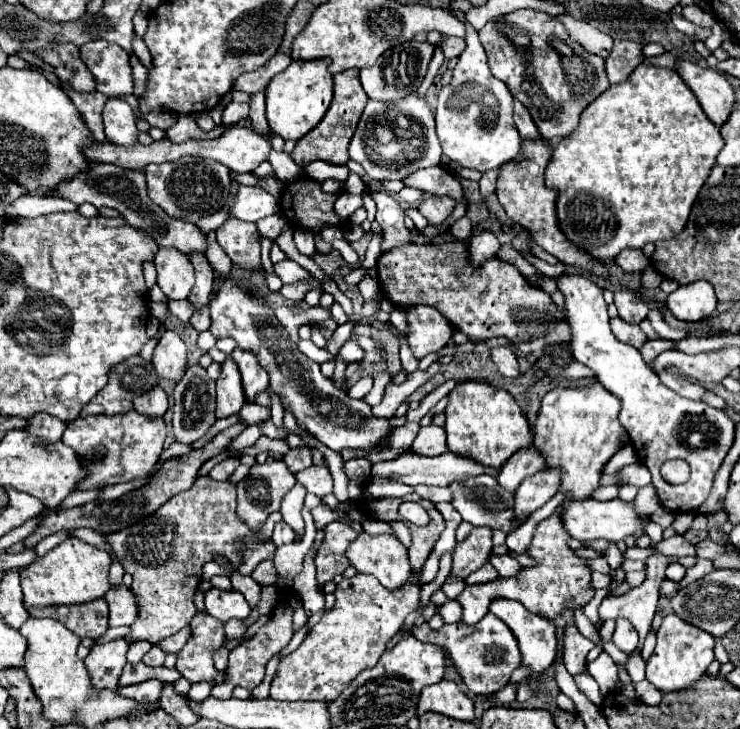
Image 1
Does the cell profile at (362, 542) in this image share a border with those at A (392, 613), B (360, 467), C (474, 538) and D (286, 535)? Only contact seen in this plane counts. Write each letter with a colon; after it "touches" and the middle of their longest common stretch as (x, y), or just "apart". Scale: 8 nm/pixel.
A: touches (382, 584)
B: apart
C: apart
D: apart

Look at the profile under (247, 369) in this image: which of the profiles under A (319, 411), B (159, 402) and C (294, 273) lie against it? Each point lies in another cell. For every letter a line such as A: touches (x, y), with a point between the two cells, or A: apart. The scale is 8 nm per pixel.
A: touches (258, 364)
B: apart
C: apart

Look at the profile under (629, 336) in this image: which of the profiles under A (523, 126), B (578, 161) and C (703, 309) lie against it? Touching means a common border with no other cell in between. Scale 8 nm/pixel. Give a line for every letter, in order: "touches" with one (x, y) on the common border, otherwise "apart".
A: apart
B: apart
C: apart

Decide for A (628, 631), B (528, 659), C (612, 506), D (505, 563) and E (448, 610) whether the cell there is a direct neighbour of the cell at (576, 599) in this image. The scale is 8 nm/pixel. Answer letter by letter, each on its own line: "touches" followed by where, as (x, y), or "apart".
A: apart
B: touches (521, 604)
C: touches (562, 525)
D: touches (510, 576)
E: touches (461, 609)

